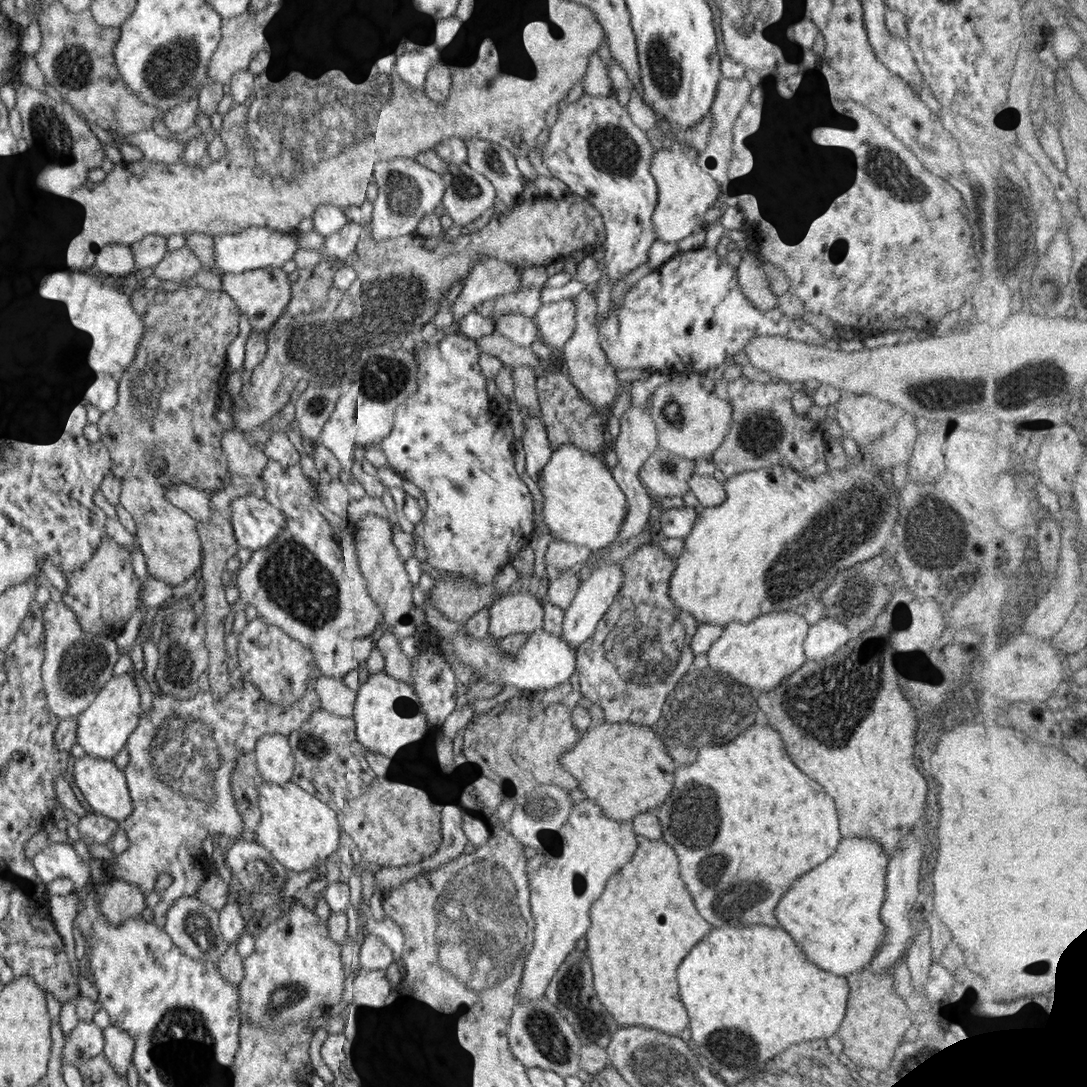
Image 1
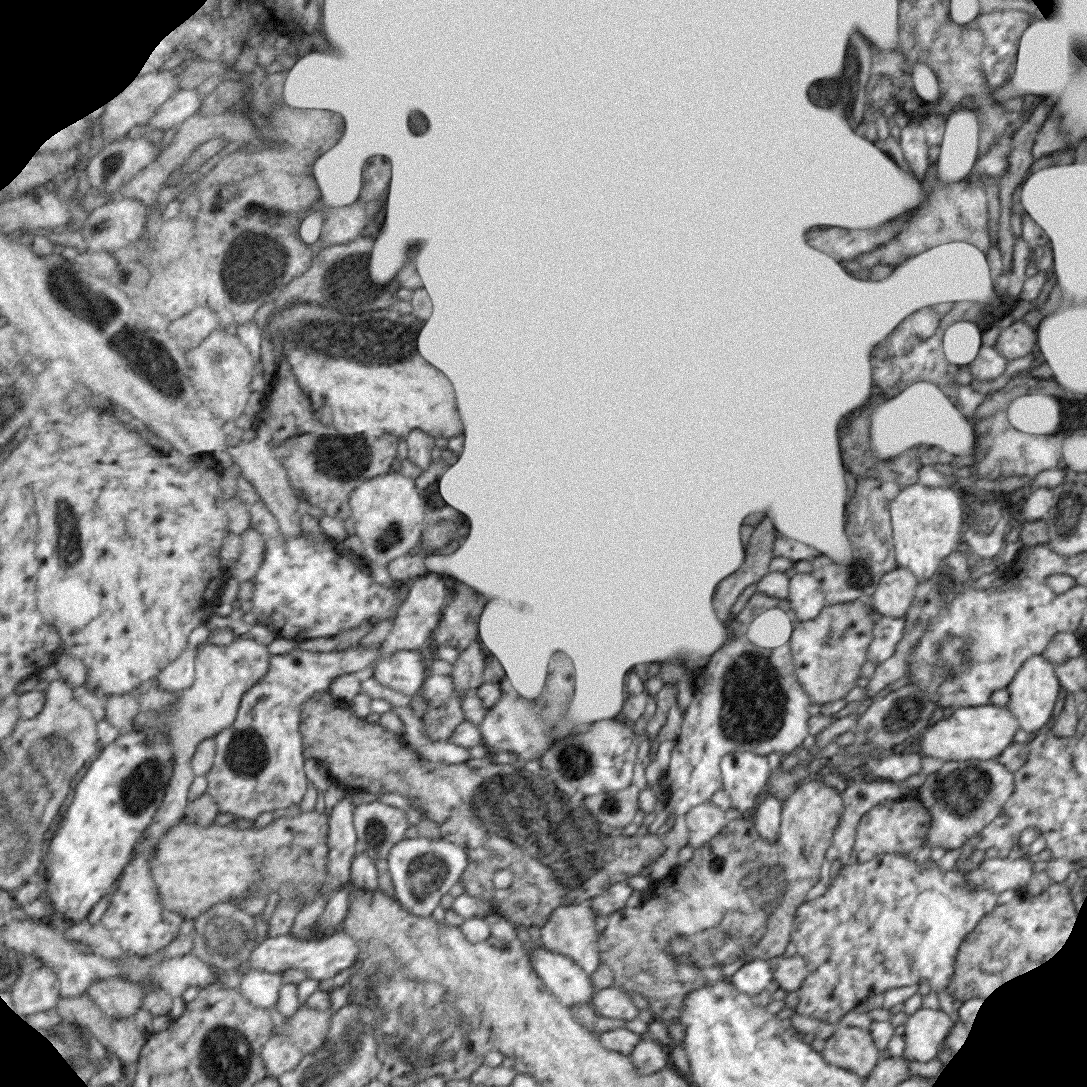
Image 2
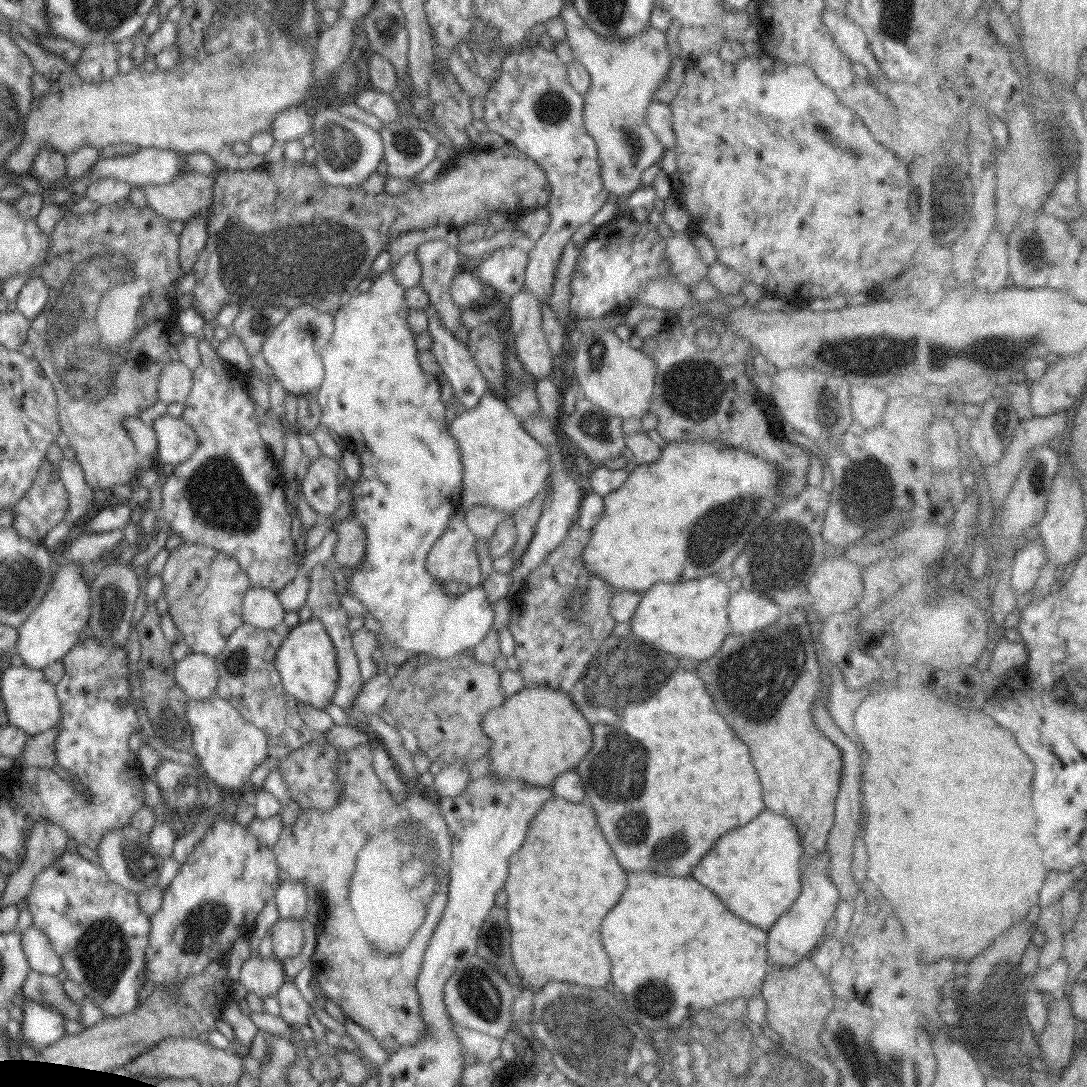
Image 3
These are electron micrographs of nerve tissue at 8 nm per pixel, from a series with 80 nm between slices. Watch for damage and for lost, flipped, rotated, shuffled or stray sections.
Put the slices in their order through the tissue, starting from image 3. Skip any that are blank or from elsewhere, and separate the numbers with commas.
3, 2, 1

